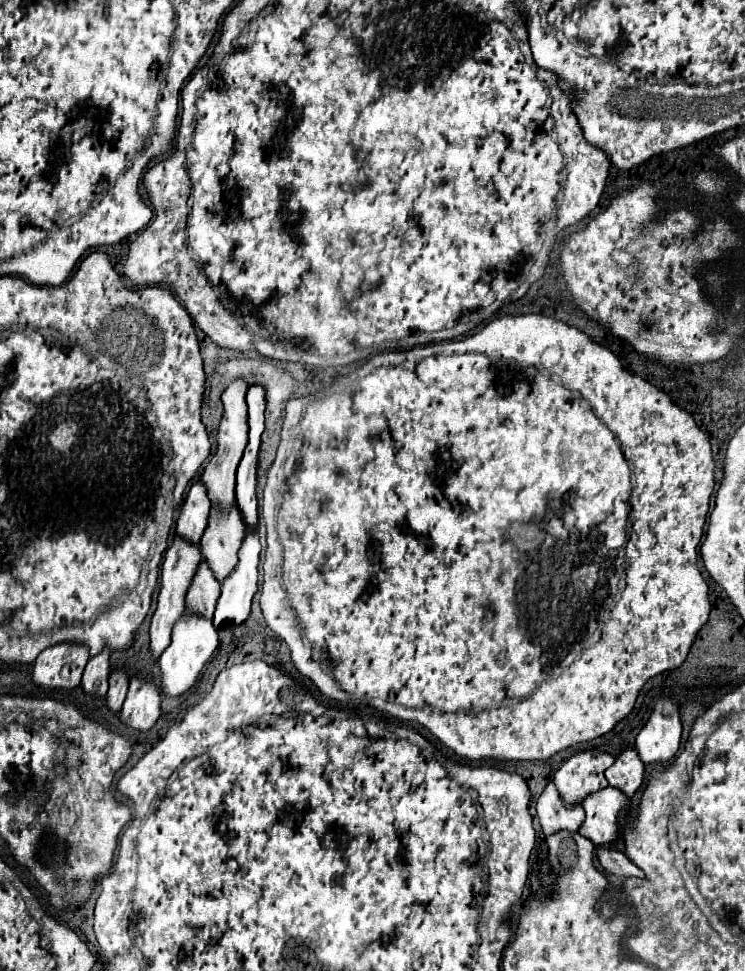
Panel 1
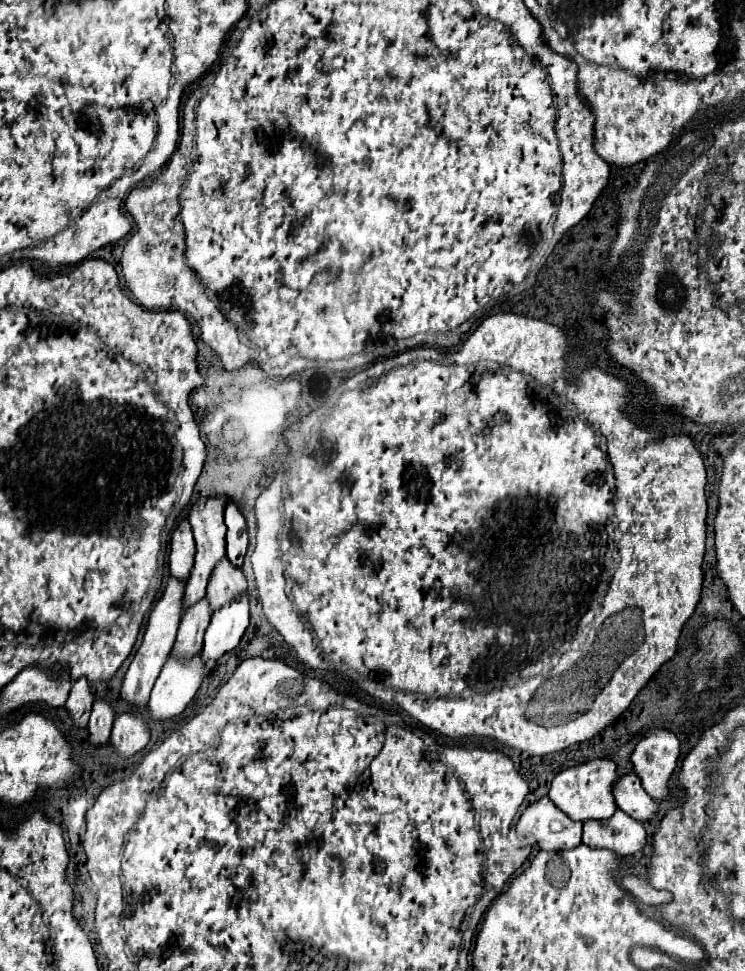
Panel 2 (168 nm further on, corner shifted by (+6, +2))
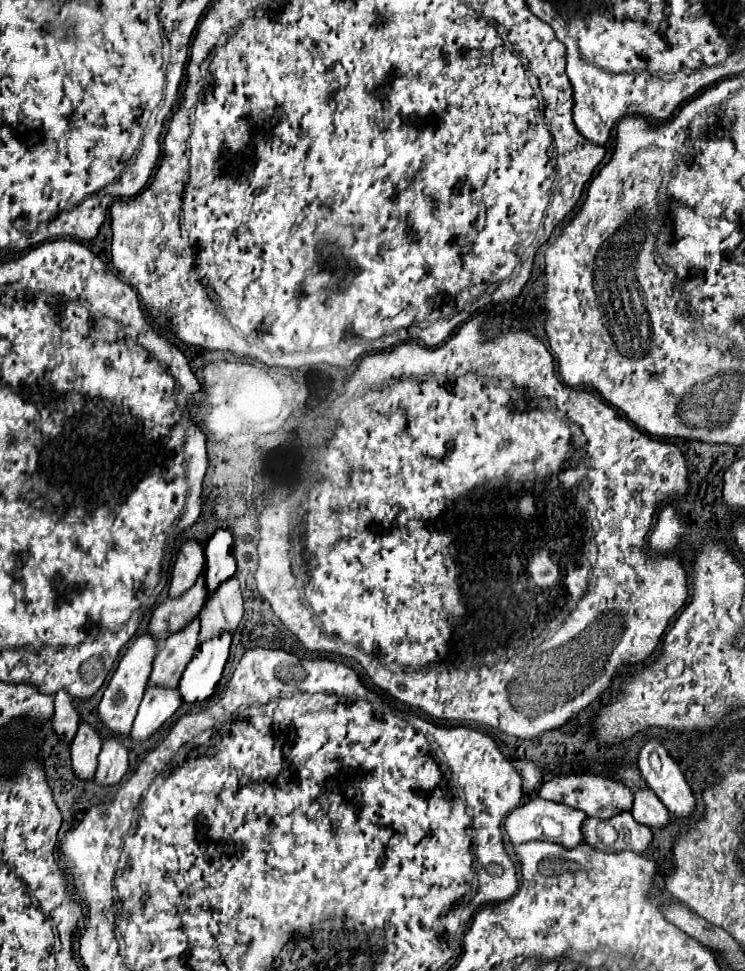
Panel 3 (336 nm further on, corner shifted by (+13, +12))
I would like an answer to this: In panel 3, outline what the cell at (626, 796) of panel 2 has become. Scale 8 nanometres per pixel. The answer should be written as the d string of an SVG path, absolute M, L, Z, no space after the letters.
M643 788L633 794L633 808L631 808L633 818L639 824L645 826L665 826L669 820L669 810L665 804L655 796L655 792Z

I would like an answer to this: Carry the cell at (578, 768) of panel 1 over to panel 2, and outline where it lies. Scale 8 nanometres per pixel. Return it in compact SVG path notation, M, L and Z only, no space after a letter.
M592 760L568 770L562 770L560 774L556 774L548 798L564 812L568 814L572 820L606 820L610 816L614 816L616 812L616 800L612 794L612 784L618 780L616 776L616 764L612 760Z

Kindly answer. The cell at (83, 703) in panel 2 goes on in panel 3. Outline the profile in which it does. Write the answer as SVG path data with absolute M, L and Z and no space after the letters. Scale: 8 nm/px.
M69 692L55 694L55 714L53 714L53 728L63 742L71 742L79 724L79 712L73 704Z

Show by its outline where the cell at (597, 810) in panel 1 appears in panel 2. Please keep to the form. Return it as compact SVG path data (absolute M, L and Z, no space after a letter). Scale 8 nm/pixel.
M622 810L604 822L584 822L582 842L586 846L608 848L620 856L634 856L646 846L644 824Z

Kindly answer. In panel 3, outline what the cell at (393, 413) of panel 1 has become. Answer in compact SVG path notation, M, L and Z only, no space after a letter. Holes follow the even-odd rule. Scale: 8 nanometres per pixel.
M487 312L461 324L455 336L451 336L447 344L443 344L445 350L441 346L441 352L439 346L427 348L416 342L406 342L389 353L379 352L360 360L357 370L345 384L347 395L342 397L342 403L335 403L336 408L333 410L323 409L316 419L317 426L310 434L309 447L325 448L310 448L311 457L317 457L311 459L315 461L315 466L310 466L308 473L296 480L293 490L286 499L278 504L268 505L259 515L261 538L257 546L259 566L255 572L255 582L259 594L271 604L281 624L285 624L303 642L307 650L327 650L343 654L343 646L351 646L351 644L333 644L327 638L331 636L343 642L353 642L357 646L353 647L353 658L357 659L371 676L380 666L377 658L387 666L397 664L401 668L413 668L399 672L389 672L385 668L385 690L393 694L397 700L409 706L417 706L435 718L459 720L463 725L469 726L472 726L472 723L489 725L517 738L537 738L543 732L561 728L575 714L579 714L591 702L595 702L603 692L607 692L609 686L613 684L613 678L623 666L645 662L659 644L661 634L665 632L671 616L675 616L677 610L685 604L687 572L683 568L679 554L649 555L647 536L657 506L687 496L689 470L683 452L675 444L655 440L653 436L641 432L637 426L631 426L631 422L619 418L619 414L615 414L615 410L609 404L605 404L597 392L587 388L571 388L565 382L561 382L555 376L549 350L529 330L507 330L501 332L497 338L481 340L483 334L481 326L485 324L485 318L489 318ZM460 374L461 386L457 386L456 379ZM557 408L565 416L559 416ZM563 418L567 418L569 422ZM585 445L589 455L585 451ZM525 520L547 520L547 522L525 522ZM555 520L569 520L569 522L555 522ZM545 558L553 558L553 566L545 566ZM459 616L469 616L471 632L487 634L487 646L489 646L487 664L485 664L485 650L463 650L471 646L456 646L454 659L445 658L449 652L455 620ZM458 652L460 652L460 661L457 661Z

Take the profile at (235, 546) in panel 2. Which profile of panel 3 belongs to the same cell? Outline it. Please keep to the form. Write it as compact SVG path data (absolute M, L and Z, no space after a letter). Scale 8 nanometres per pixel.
M219 528L205 546L205 580L207 590L215 590L223 580L231 578L237 570L233 558L233 534L229 528Z

